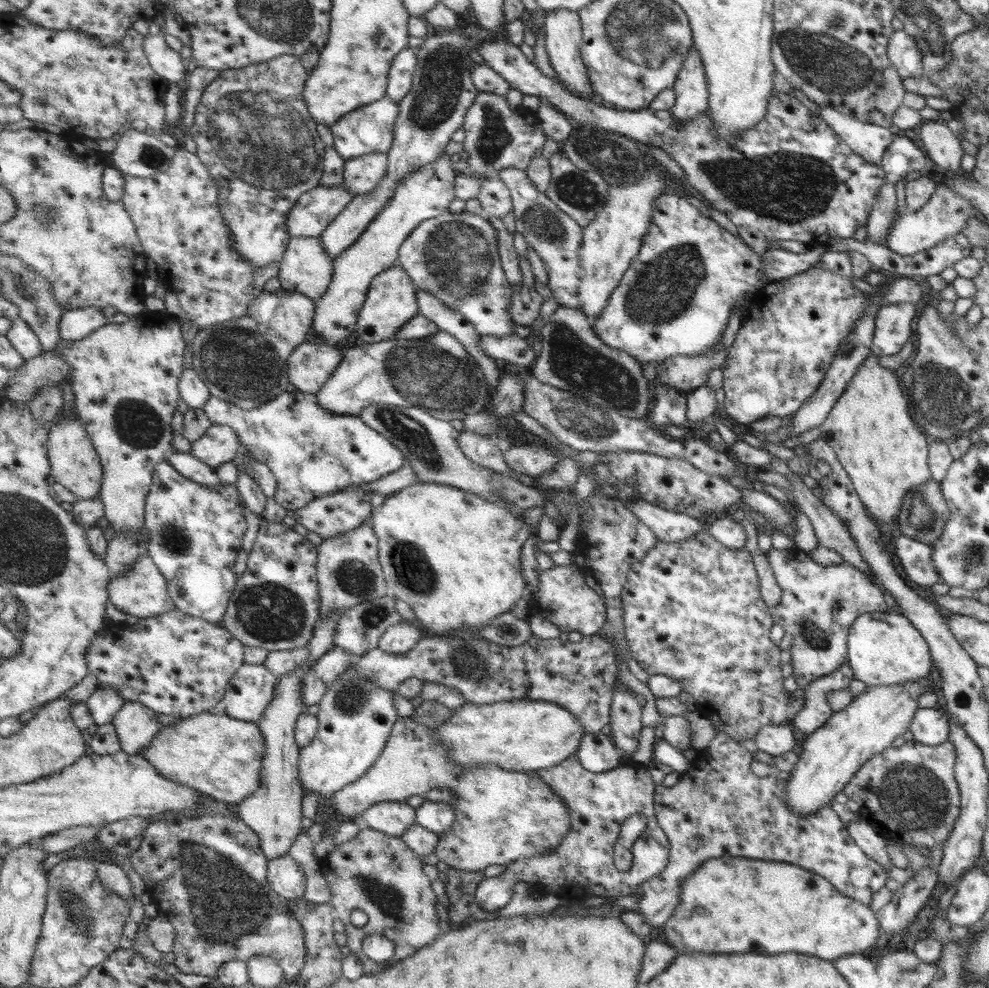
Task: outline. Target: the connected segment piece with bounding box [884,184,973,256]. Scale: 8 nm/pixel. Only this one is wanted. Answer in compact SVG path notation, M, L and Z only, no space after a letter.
M935 184L935 190L926 204L917 211L900 213L892 222L891 232L889 232L884 246L901 256L913 255L921 250L928 250L935 244L939 244L943 238L959 234L963 226L966 225L966 220L972 214L972 205L966 198L961 198L943 184Z

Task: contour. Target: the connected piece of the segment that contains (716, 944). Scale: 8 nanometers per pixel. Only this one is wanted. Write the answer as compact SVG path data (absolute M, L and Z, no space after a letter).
M723 857L705 861L692 876L685 878L681 895L681 902L677 905L675 914L664 924L665 942L673 945L682 954L701 952L707 954L731 954L731 952L751 952L751 954L772 955L779 952L799 952L831 962L839 956L861 952L883 938L875 913L865 904L861 904L844 894L839 894L827 880L818 874L803 870L800 866L786 863L745 859L742 857Z

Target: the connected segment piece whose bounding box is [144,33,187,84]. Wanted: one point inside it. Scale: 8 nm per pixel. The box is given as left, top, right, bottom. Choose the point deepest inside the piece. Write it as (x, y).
(167, 62)

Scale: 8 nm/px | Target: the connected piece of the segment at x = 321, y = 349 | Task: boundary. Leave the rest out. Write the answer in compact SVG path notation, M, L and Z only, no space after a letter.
M305 341L289 357L289 382L296 390L316 394L333 377L343 357L336 345Z

